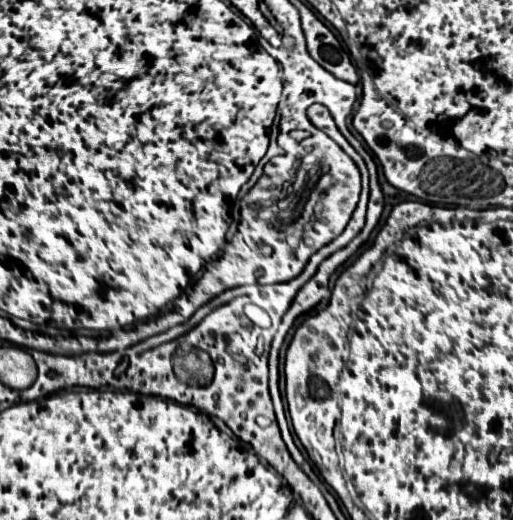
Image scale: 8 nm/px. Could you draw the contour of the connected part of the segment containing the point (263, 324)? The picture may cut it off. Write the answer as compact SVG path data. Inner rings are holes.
M246 299L244 315L250 319L250 323L254 323L254 327L260 327L262 331L270 331L274 325L272 317L262 307L258 307L256 303L250 303L250 299Z

